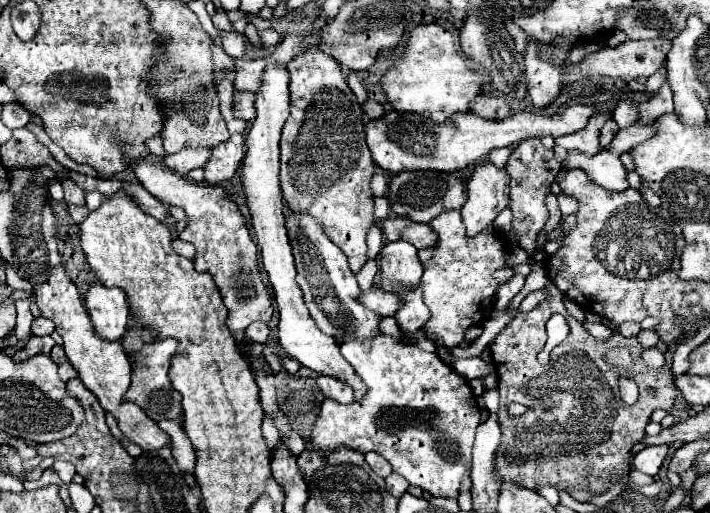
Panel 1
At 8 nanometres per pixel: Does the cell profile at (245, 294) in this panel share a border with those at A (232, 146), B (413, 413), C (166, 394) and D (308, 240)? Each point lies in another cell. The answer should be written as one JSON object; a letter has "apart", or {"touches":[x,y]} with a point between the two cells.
{"A":{"touches":[210,184]},"B":"apart","C":"apart","D":"apart"}

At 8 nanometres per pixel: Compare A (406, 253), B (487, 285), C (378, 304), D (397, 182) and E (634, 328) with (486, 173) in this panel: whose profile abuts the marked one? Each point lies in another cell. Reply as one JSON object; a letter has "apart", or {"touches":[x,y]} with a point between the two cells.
{"A":"apart","B":{"touches":[465,227]},"C":"apart","D":{"touches":[467,193]},"E":"apart"}

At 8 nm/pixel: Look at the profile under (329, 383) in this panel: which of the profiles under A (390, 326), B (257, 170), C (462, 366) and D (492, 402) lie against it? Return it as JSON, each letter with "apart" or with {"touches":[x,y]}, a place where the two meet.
{"A":"apart","B":{"touches":[341,380]},"C":"apart","D":"apart"}

